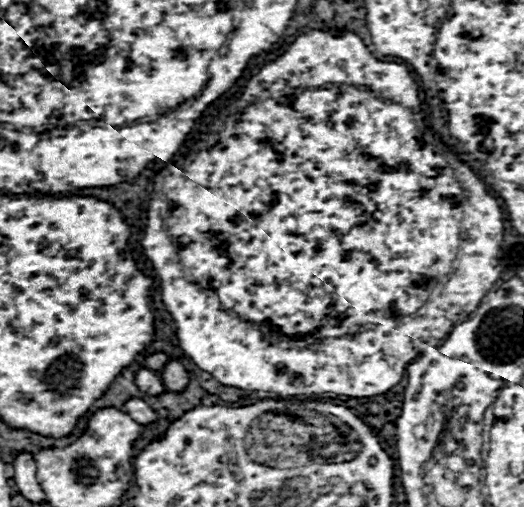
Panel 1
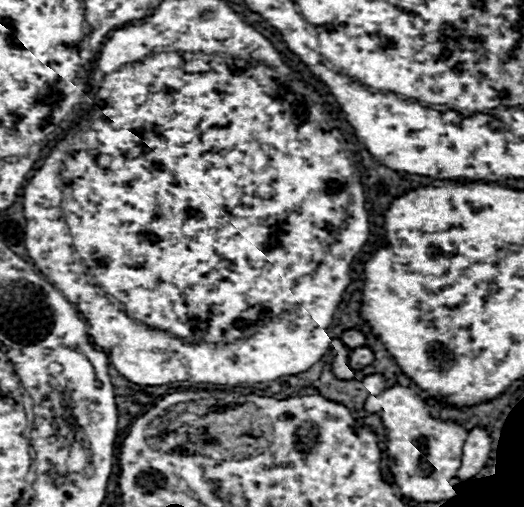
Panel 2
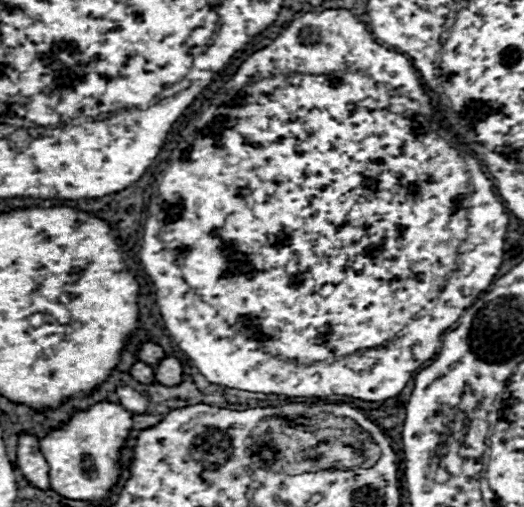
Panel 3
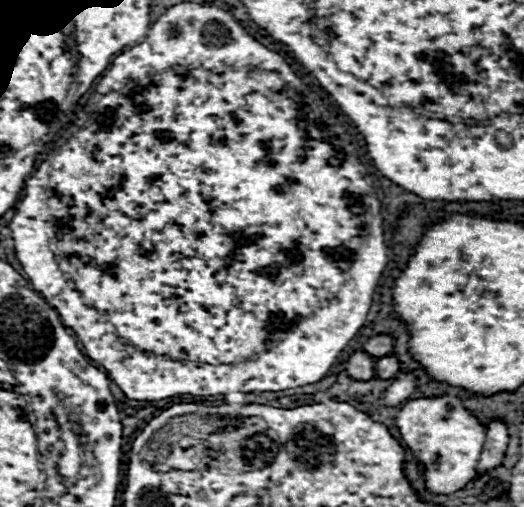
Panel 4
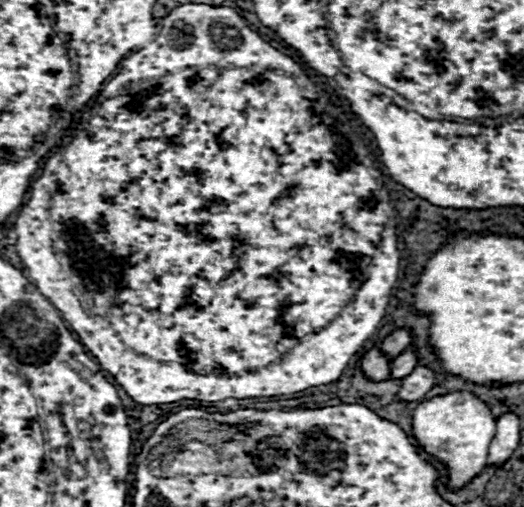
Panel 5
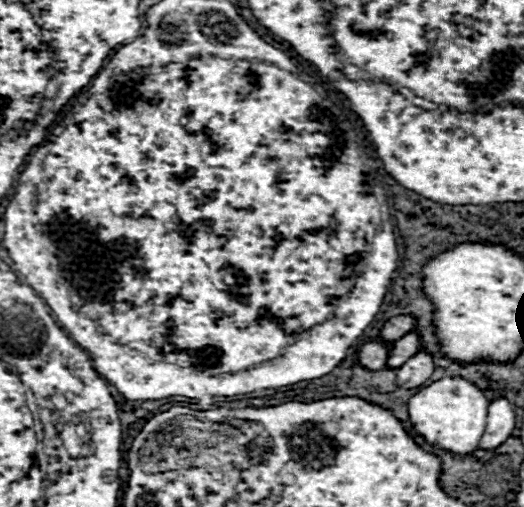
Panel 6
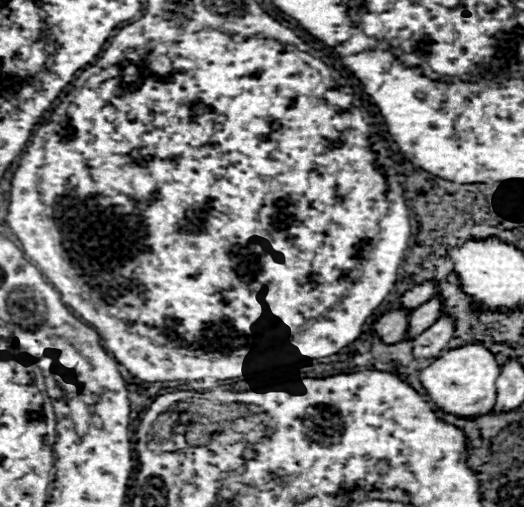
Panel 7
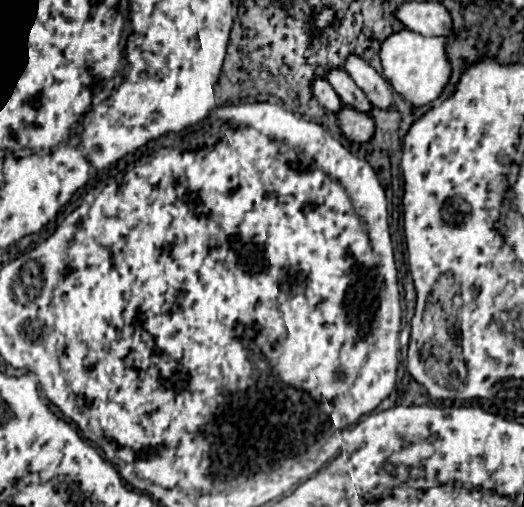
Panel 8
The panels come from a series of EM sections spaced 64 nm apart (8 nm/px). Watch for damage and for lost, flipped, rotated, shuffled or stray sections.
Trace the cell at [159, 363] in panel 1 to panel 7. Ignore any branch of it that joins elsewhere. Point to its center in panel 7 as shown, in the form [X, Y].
[418, 295]

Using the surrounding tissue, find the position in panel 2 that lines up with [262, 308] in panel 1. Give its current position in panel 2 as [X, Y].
[254, 299]

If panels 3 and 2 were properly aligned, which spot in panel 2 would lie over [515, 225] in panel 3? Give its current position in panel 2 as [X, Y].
[9, 206]

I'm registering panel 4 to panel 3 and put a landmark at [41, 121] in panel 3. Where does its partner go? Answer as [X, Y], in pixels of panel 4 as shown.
[482, 121]

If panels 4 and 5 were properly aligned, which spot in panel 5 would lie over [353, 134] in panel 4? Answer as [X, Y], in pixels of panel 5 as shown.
[362, 139]

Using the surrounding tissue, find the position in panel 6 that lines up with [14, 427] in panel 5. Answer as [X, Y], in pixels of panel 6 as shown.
[5, 422]

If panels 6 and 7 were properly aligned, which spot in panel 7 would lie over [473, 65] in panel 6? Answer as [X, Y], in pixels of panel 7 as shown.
[481, 43]

